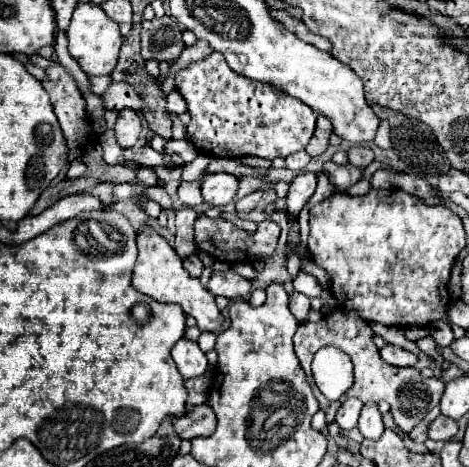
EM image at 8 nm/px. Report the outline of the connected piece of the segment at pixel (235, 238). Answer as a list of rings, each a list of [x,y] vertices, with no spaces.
[[[206,215],[196,219],[196,245],[198,245],[198,249],[210,253],[214,259],[254,261],[260,257],[270,257],[276,251],[278,237],[280,237],[280,225],[274,221],[262,221],[262,223],[258,223],[256,233],[246,233],[226,219],[210,219]]]

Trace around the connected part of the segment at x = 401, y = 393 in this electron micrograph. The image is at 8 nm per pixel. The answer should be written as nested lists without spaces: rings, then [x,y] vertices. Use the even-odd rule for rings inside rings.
[[[338,309],[330,315],[326,315],[320,323],[300,323],[298,331],[294,335],[294,351],[296,357],[300,359],[300,365],[308,377],[308,383],[312,383],[312,375],[310,375],[310,363],[312,363],[312,355],[326,345],[334,345],[338,349],[342,349],[344,353],[350,355],[352,363],[354,363],[354,385],[352,389],[348,389],[348,397],[358,397],[360,401],[386,401],[392,409],[392,417],[396,421],[396,425],[404,431],[410,433],[424,417],[430,409],[434,409],[440,403],[440,397],[444,393],[444,383],[436,377],[424,379],[420,375],[418,369],[414,367],[392,367],[388,365],[382,357],[378,347],[374,345],[374,331],[370,329],[370,323],[366,323],[358,313],[354,311],[346,311],[346,309]]]

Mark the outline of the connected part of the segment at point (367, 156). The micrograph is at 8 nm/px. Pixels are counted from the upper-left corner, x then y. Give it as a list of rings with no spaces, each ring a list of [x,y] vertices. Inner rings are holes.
[[[360,145],[350,147],[348,157],[350,157],[350,165],[354,165],[354,167],[362,167],[362,169],[368,167],[368,165],[374,161],[374,153],[372,153],[370,149],[366,149],[366,147],[360,147]]]

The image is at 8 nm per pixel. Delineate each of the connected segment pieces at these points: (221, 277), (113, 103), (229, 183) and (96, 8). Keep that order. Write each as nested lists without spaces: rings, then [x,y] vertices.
[[[234,269],[228,271],[214,271],[206,289],[212,295],[222,295],[228,299],[236,299],[236,297],[248,297],[250,293],[250,281],[244,279],[242,275],[238,275]]]
[[[112,81],[110,87],[104,91],[102,97],[102,107],[104,109],[114,109],[114,111],[122,111],[122,109],[134,109],[138,111],[142,107],[142,101],[138,101],[134,89],[130,89],[130,85],[122,85],[122,81]]]
[[[212,173],[202,179],[202,197],[212,207],[222,207],[230,203],[238,191],[238,177],[228,173]]]
[[[82,3],[74,9],[70,27],[66,31],[68,37],[68,53],[72,55],[72,59],[76,59],[76,63],[80,65],[80,69],[86,75],[110,75],[112,69],[118,63],[118,51],[122,45],[122,35],[118,25],[114,25],[114,21],[110,21],[106,17],[106,13],[102,13],[100,5],[94,3]]]

